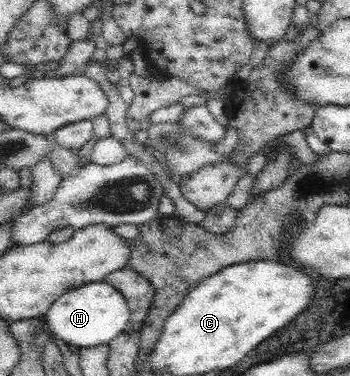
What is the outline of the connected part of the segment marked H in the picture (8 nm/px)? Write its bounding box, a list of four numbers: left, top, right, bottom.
[42,280,130,348]

